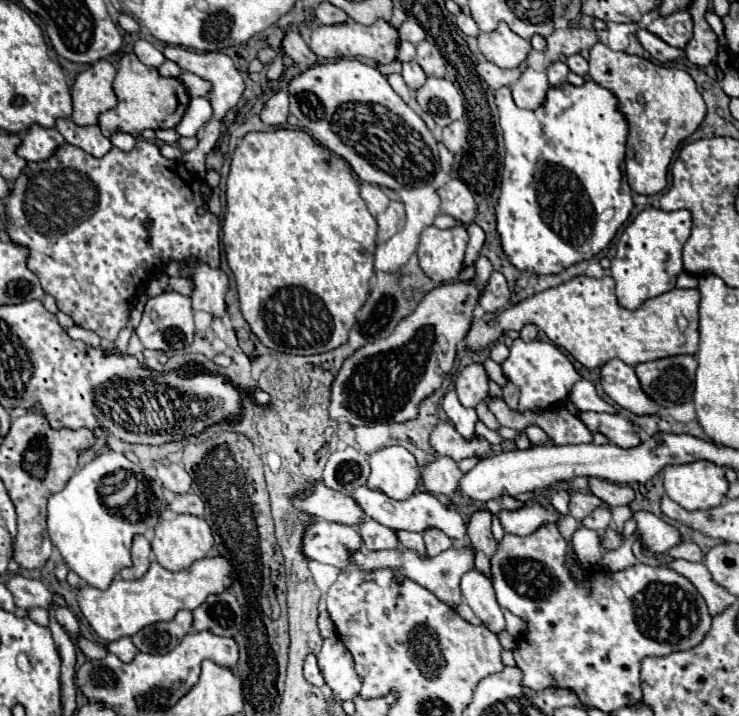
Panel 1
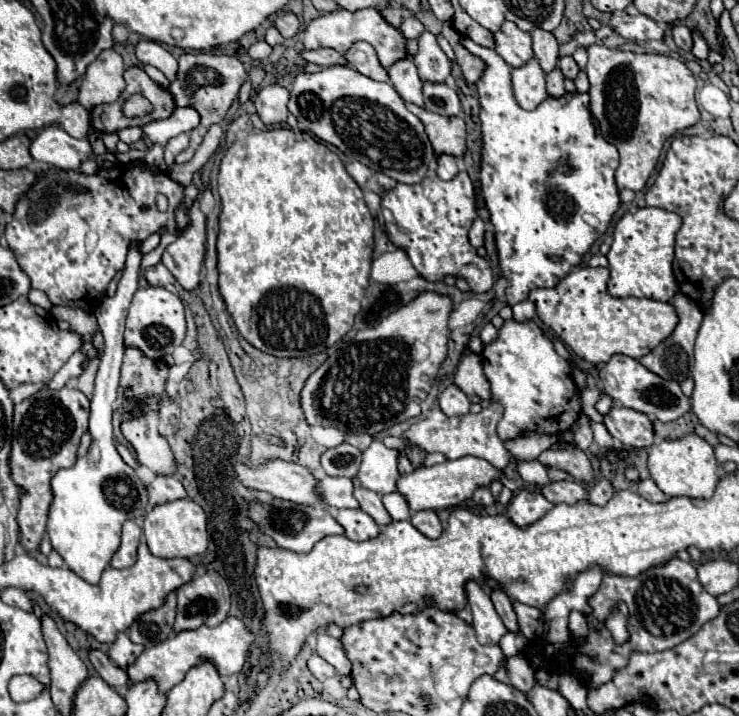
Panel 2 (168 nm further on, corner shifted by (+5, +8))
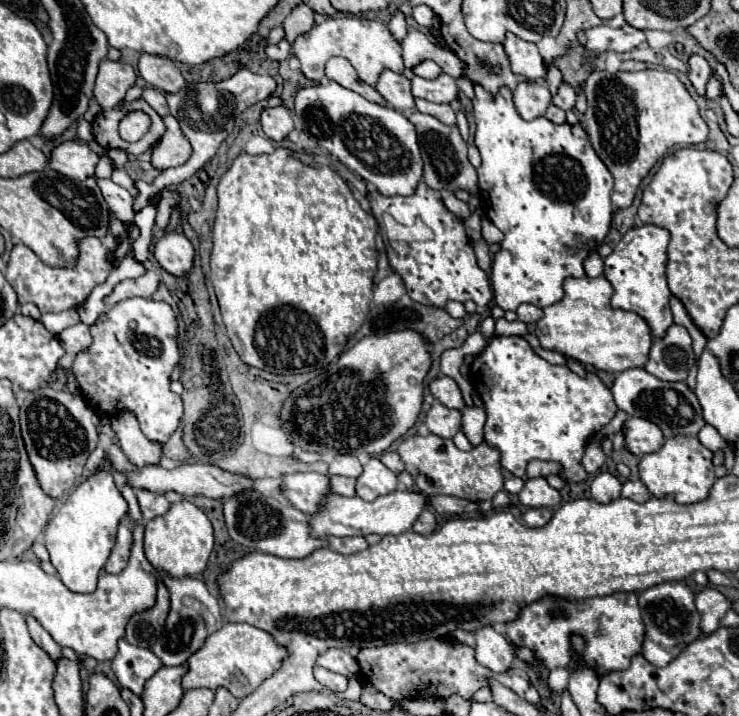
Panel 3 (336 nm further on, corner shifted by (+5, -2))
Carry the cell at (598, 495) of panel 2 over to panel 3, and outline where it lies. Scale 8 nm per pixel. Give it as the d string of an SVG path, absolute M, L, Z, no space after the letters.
M598 473L590 485L592 497L598 503L610 503L614 499L620 499L620 481L612 473Z

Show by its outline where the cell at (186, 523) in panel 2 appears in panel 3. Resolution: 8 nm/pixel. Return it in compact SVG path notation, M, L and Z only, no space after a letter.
M176 501L166 515L154 517L144 529L146 559L170 577L190 577L204 571L214 548L214 531L210 519L190 501Z

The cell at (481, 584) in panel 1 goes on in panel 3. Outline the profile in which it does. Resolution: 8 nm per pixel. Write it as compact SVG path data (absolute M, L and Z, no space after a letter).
M492 625L478 629L476 633L476 661L494 673L506 671L512 667L514 651L504 635L494 631Z

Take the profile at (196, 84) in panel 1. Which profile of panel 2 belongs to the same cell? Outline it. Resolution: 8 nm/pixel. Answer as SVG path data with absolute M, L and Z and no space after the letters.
M140 39L138 45L136 45L136 57L138 57L138 61L142 65L154 65L170 81L174 81L176 71L178 71L178 61L160 43L154 43L154 41L148 41L148 39Z

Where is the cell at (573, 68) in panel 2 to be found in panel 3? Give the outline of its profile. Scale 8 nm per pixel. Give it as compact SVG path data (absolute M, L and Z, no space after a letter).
M562 81L562 85L560 85L558 93L552 97L552 103L554 103L554 105L558 105L560 109L564 109L564 111L572 109L572 107L574 107L574 103L576 103L576 89L574 89L570 83Z

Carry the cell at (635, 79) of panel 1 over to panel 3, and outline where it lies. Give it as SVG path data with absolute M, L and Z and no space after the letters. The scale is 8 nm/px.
M644 69L644 71L592 71L586 79L584 93L588 97L588 109L584 113L586 131L596 155L604 161L614 177L612 203L618 209L626 209L632 205L634 195L638 191L640 181L648 175L648 171L676 145L698 145L708 137L708 127L700 117L698 105L686 85L678 79L676 73L666 69Z

